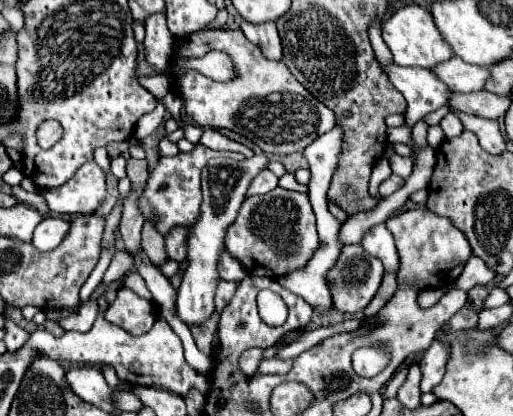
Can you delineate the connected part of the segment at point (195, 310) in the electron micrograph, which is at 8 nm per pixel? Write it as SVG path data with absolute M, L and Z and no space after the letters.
M265 152L255 154L253 158L245 158L241 162L231 158L213 158L203 168L203 202L201 214L195 224L189 226L187 238L187 268L183 274L183 282L177 294L177 314L185 324L199 324L207 320L213 312L215 304L215 288L219 278L219 256L225 250L225 232L231 222L237 218L241 202L245 200L245 192L249 182L265 170L269 164L269 156Z

